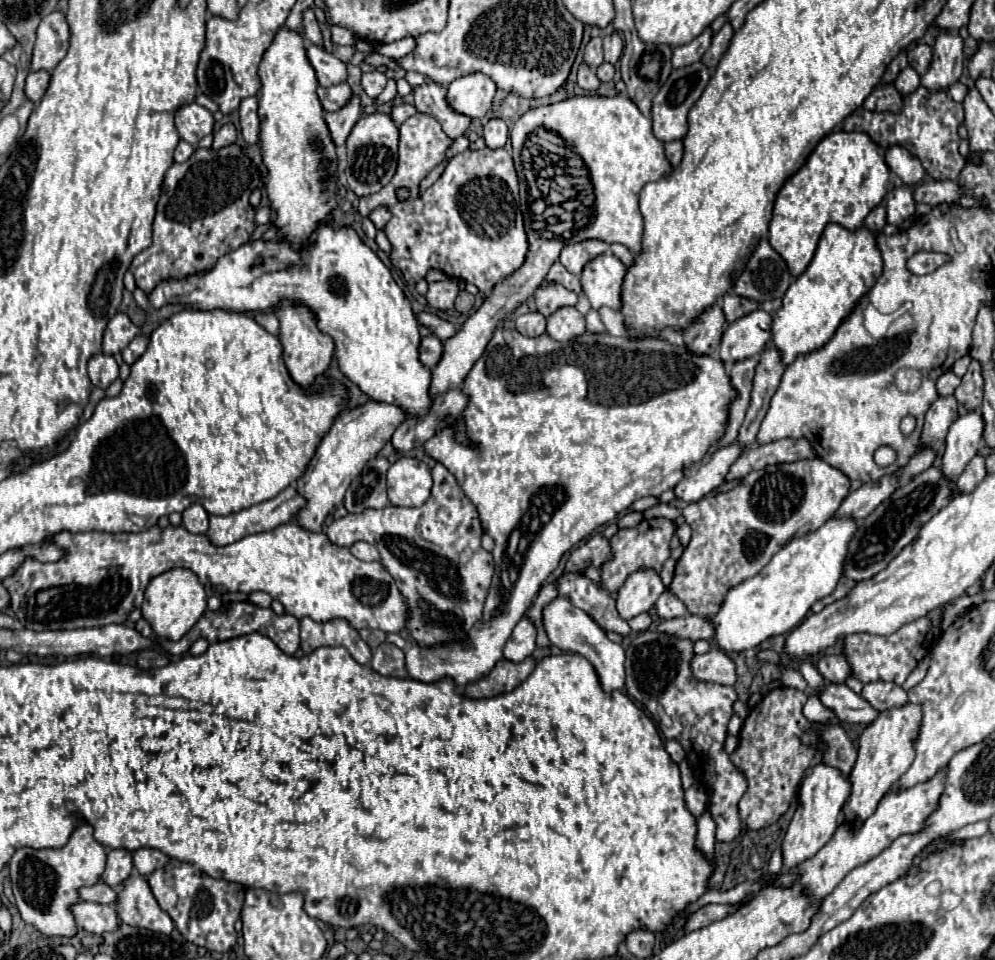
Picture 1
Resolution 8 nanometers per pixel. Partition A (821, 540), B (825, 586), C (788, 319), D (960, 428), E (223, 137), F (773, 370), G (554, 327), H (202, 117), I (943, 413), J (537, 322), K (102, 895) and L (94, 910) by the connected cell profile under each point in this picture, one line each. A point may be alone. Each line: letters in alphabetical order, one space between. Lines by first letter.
A B
C
D
E
F
G
H
I
J
K
L

